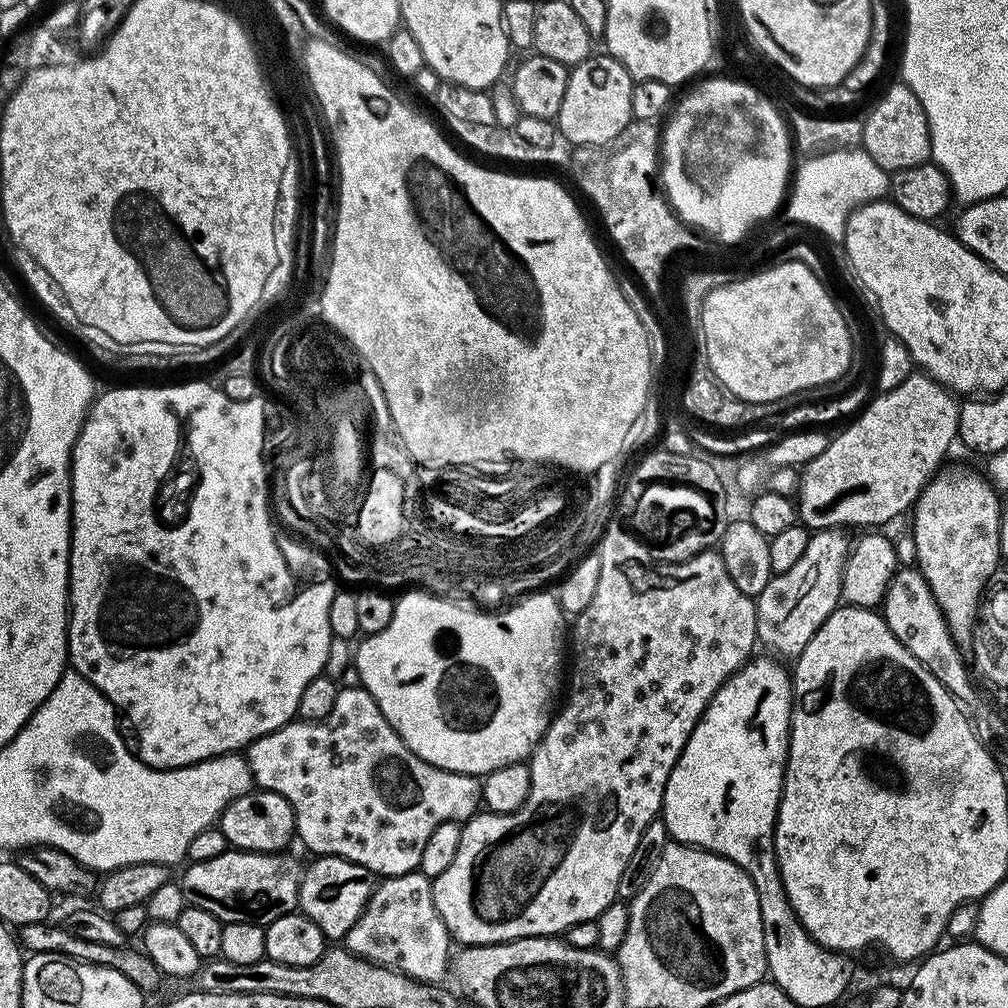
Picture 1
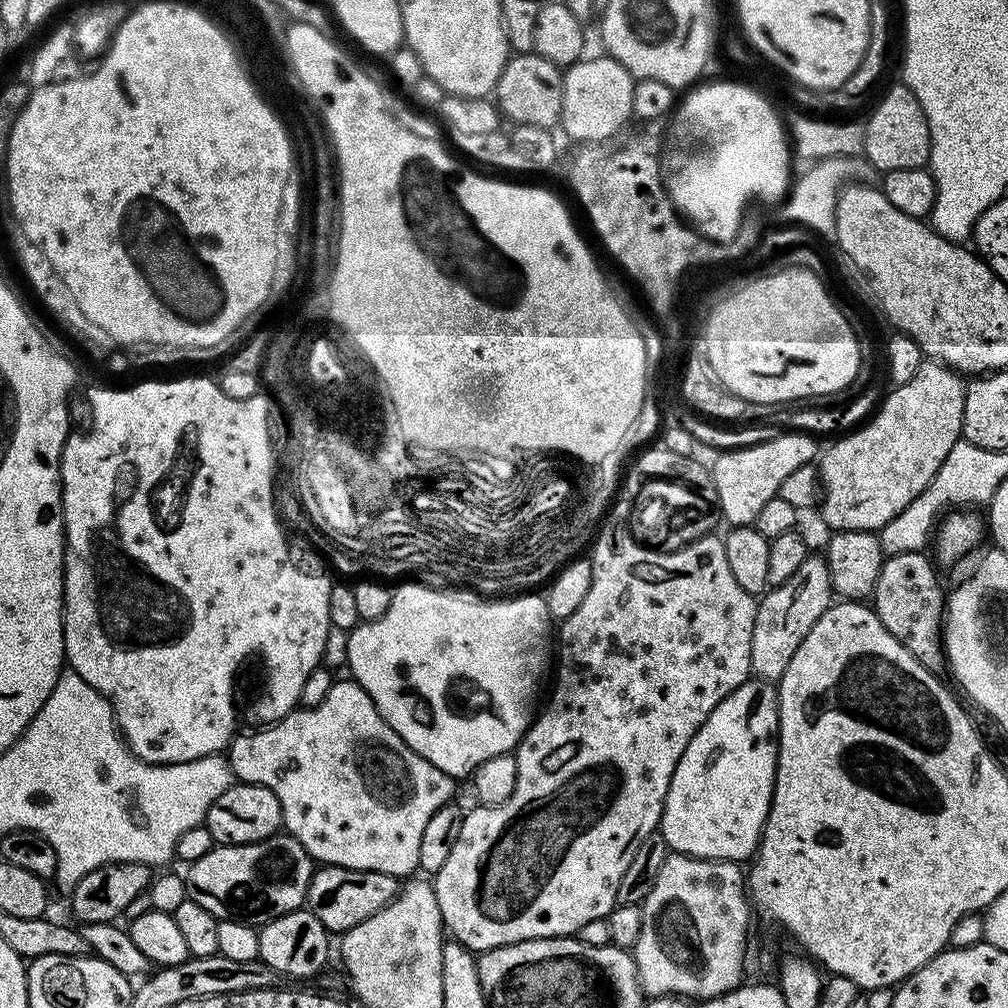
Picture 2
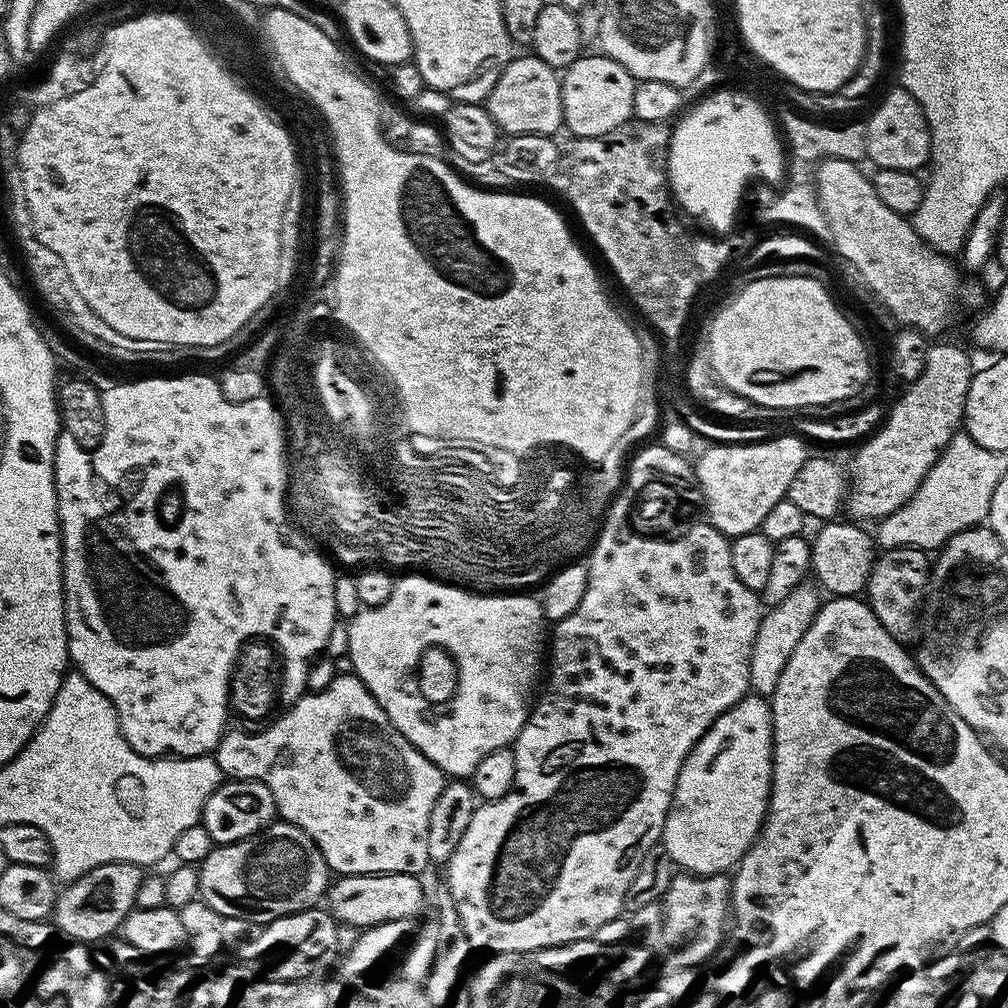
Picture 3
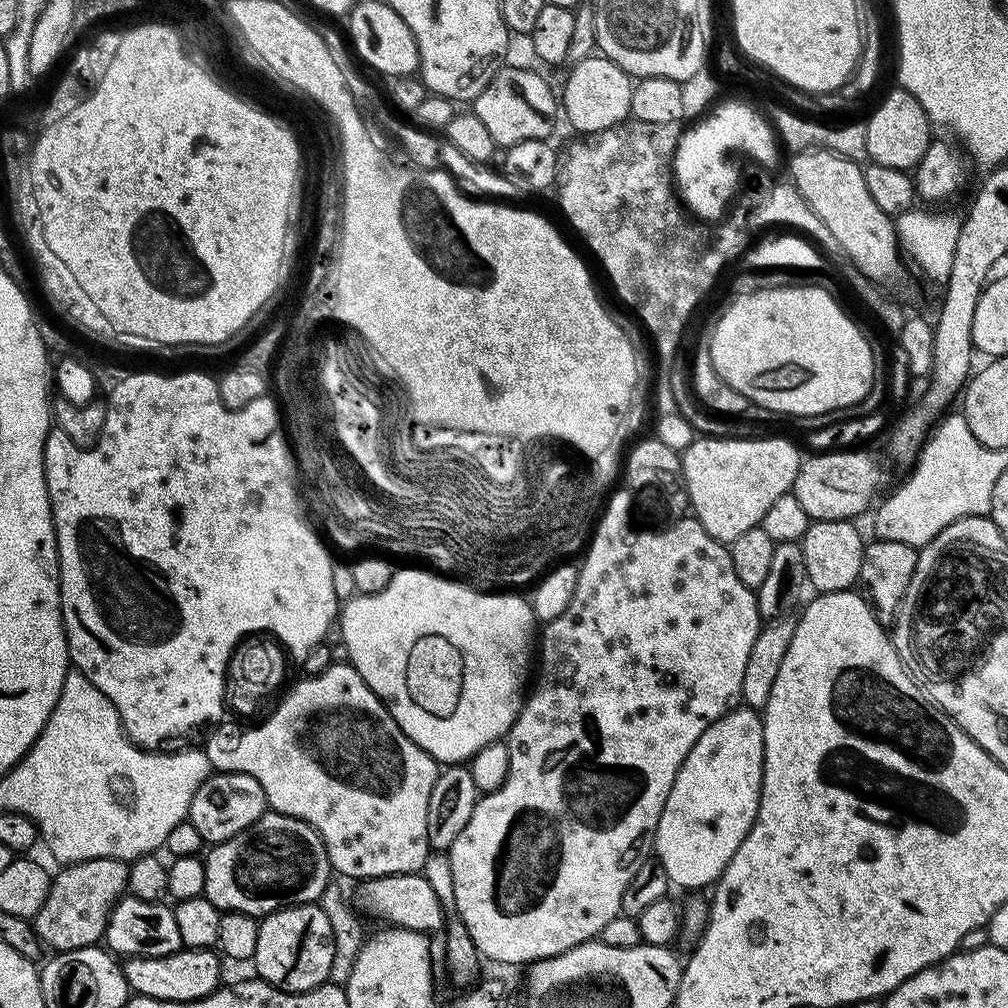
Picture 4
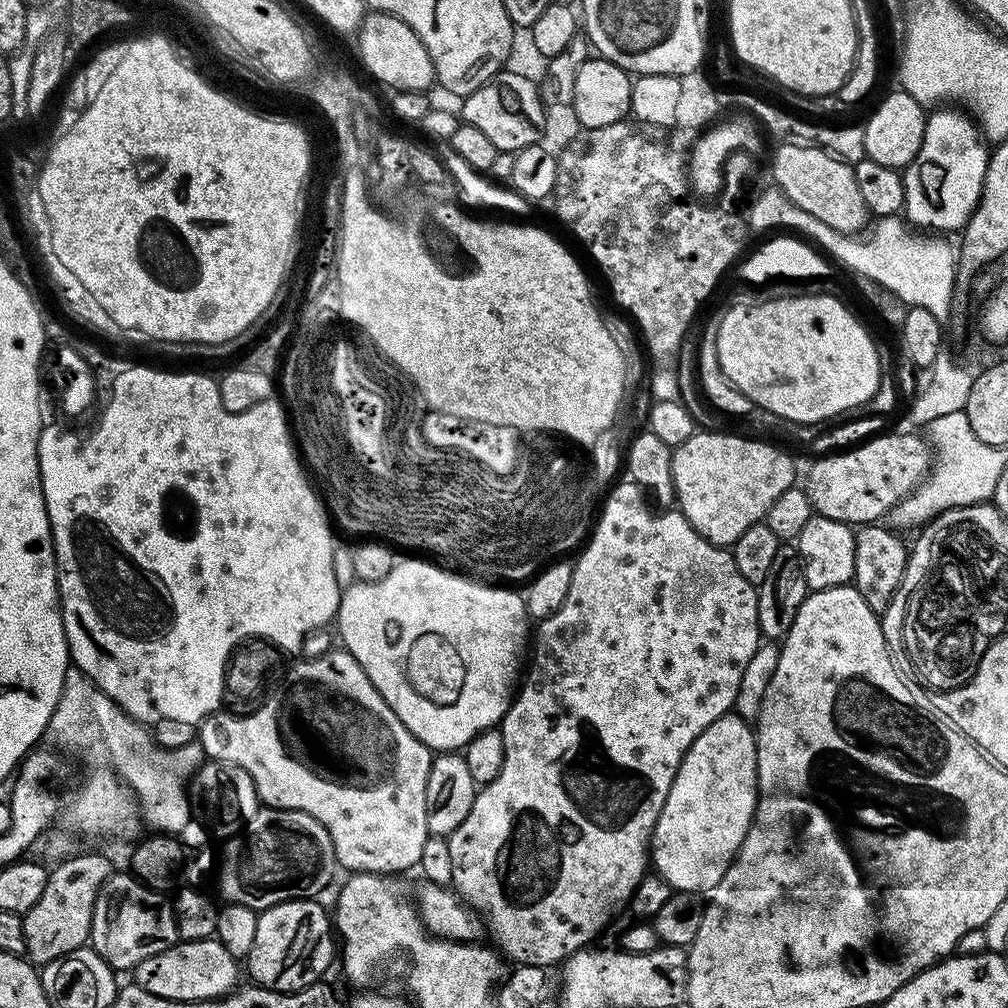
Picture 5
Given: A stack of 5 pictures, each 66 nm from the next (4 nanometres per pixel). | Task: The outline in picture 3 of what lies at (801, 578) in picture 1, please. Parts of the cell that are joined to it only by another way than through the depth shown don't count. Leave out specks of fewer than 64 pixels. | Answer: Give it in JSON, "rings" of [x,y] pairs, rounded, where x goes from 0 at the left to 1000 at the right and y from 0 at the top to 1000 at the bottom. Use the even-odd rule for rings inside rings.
{"rings":[[[791,580],[778,595],[767,600],[755,610],[748,641],[745,642],[745,651],[742,654],[742,678],[749,689],[765,691],[767,685],[771,683],[772,673],[775,672],[784,649],[791,643],[796,629],[800,627],[804,617],[810,612],[813,593],[811,593],[811,584],[808,581],[807,584],[800,580]]]}

